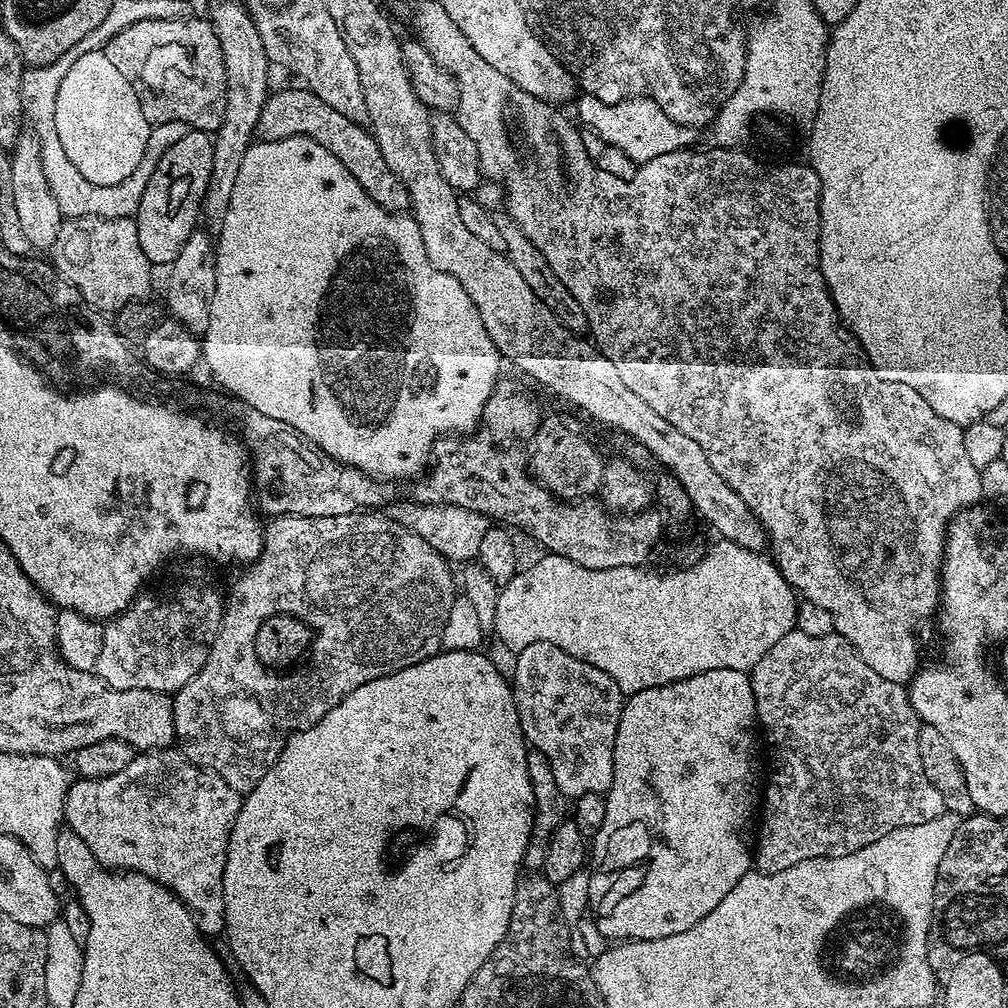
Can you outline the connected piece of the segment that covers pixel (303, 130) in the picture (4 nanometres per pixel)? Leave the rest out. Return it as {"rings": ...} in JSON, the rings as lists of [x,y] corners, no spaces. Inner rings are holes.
{"rings":[[[303,86],[297,88],[284,88],[281,92],[273,91],[268,100],[262,106],[262,114],[256,123],[256,136],[261,140],[281,140],[287,136],[308,136],[318,142],[318,146],[326,146],[350,174],[366,190],[378,206],[382,206],[387,212],[403,213],[409,207],[408,191],[406,186],[386,166],[386,158],[382,158],[382,150],[378,150],[378,142],[373,138],[371,131],[365,125],[356,124],[346,114],[338,114],[334,106],[326,106],[318,94],[308,91]]]}

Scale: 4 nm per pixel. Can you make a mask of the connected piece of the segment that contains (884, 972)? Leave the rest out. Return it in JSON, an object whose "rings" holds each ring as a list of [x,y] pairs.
{"rings":[[[887,900],[881,902],[867,901],[865,904],[856,903],[855,907],[849,907],[843,912],[843,915],[839,915],[839,917],[835,918],[834,921],[835,924],[833,925],[833,929],[825,933],[819,942],[821,951],[819,956],[823,959],[823,970],[826,971],[827,975],[832,976],[832,979],[840,980],[840,983],[844,984],[845,986],[852,987],[867,986],[871,979],[881,979],[893,973],[893,967],[898,966],[899,960],[902,958],[902,954],[899,952],[897,945],[899,945],[904,940],[905,936],[910,934],[908,932],[907,919],[902,913],[900,913],[900,908],[896,908],[891,904],[887,904]]]}

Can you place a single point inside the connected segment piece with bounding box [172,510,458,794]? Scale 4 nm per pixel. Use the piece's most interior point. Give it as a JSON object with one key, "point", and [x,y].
{"point":[377,597]}

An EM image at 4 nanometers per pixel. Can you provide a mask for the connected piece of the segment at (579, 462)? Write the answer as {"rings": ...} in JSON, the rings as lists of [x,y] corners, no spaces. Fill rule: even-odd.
{"rings":[[[545,415],[528,453],[528,470],[532,479],[537,480],[547,492],[569,502],[592,498],[599,493],[606,463],[605,457],[600,457],[595,442],[588,437],[583,424],[585,421],[580,420],[572,416]]]}

